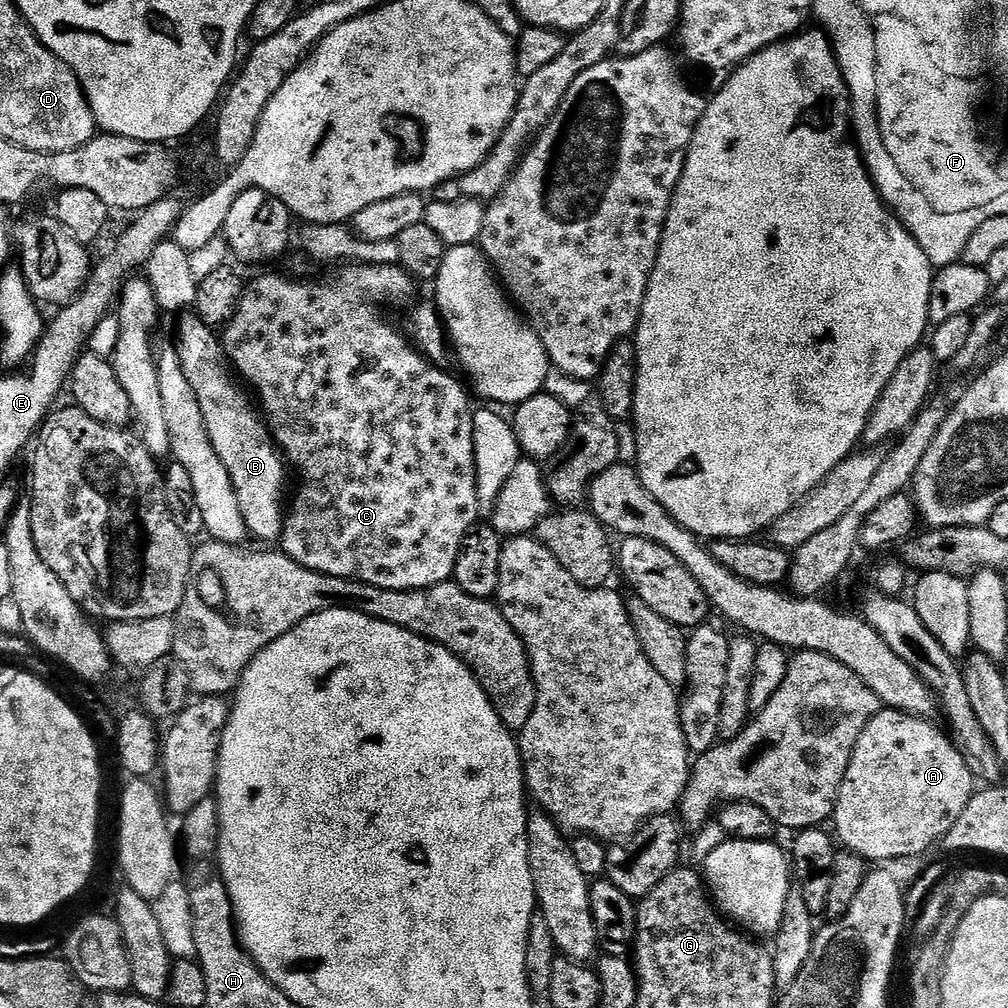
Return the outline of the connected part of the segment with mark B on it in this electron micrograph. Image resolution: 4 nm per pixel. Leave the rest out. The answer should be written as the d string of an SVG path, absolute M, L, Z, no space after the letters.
M184 314L179 319L180 337L175 337L174 343L182 374L186 374L191 388L194 389L194 398L198 398L198 406L202 406L202 418L210 434L210 442L222 466L226 466L230 474L230 482L236 491L244 523L248 525L249 533L253 537L279 541L284 530L286 512L286 461L277 448L272 433L268 431L268 425L262 419L257 405L253 401L252 405L248 401L249 393L236 385L237 377L230 367L221 337L195 314Z

